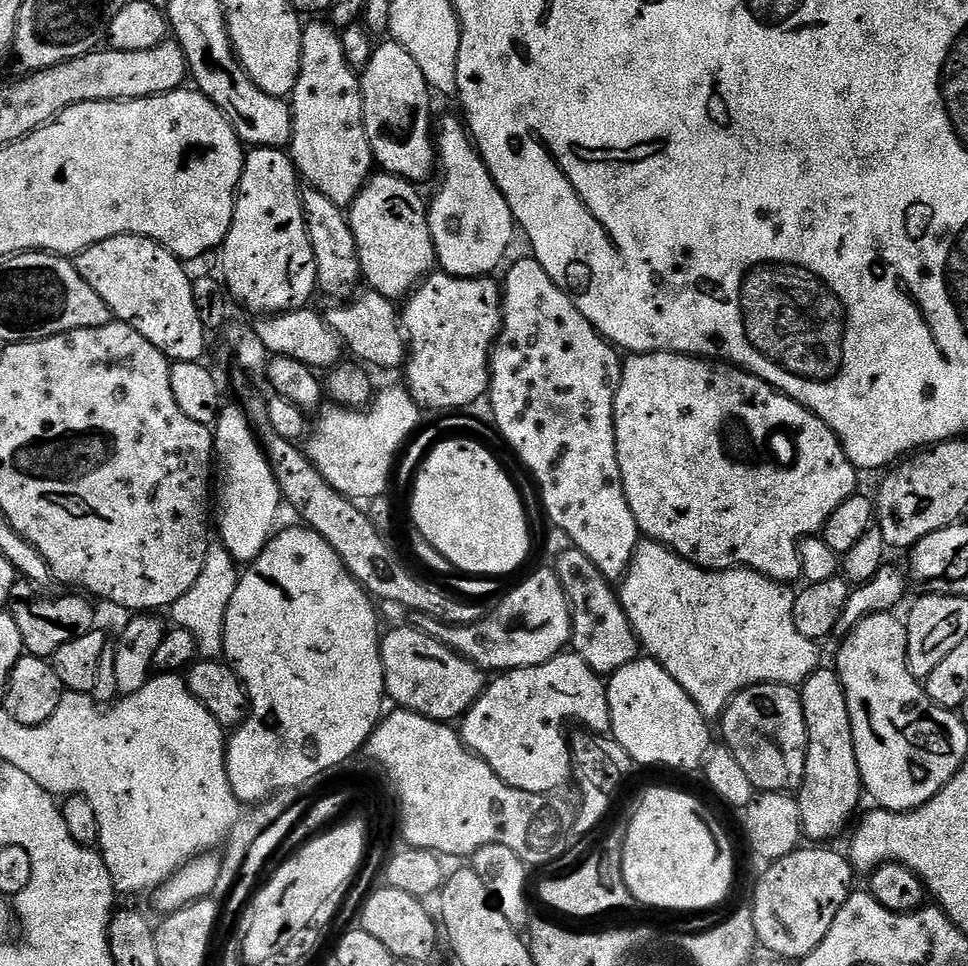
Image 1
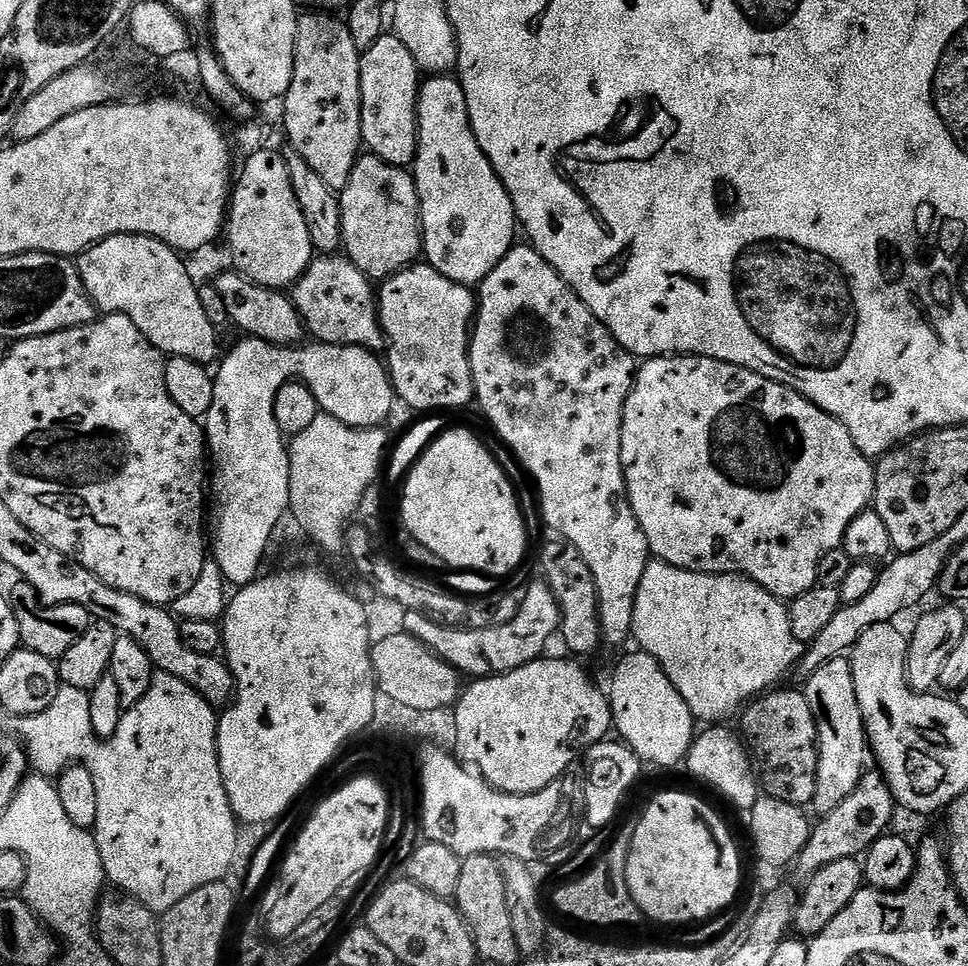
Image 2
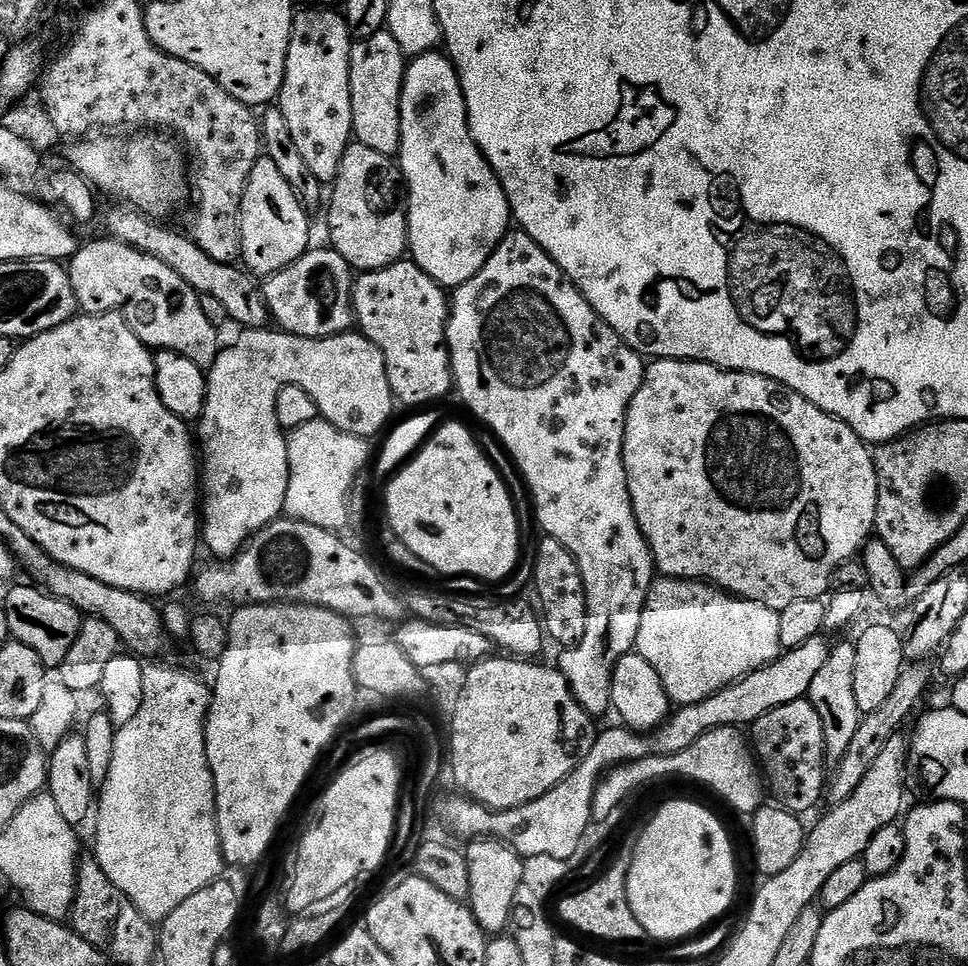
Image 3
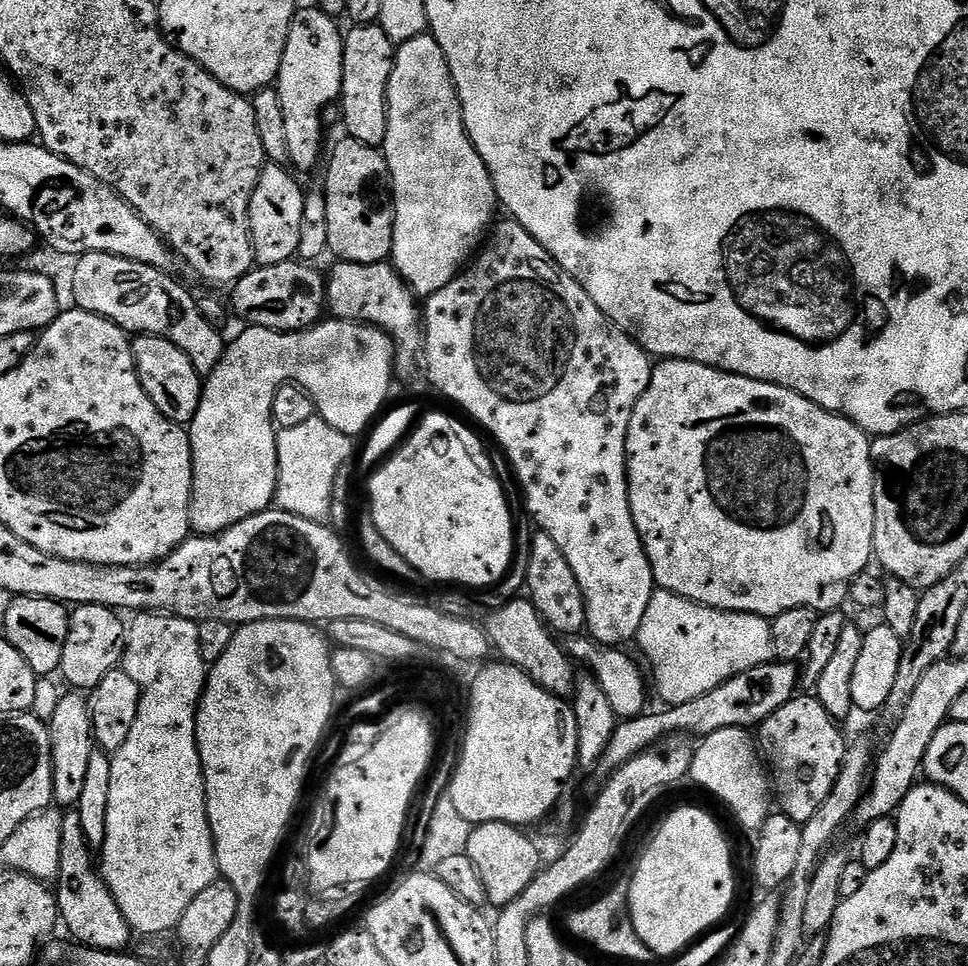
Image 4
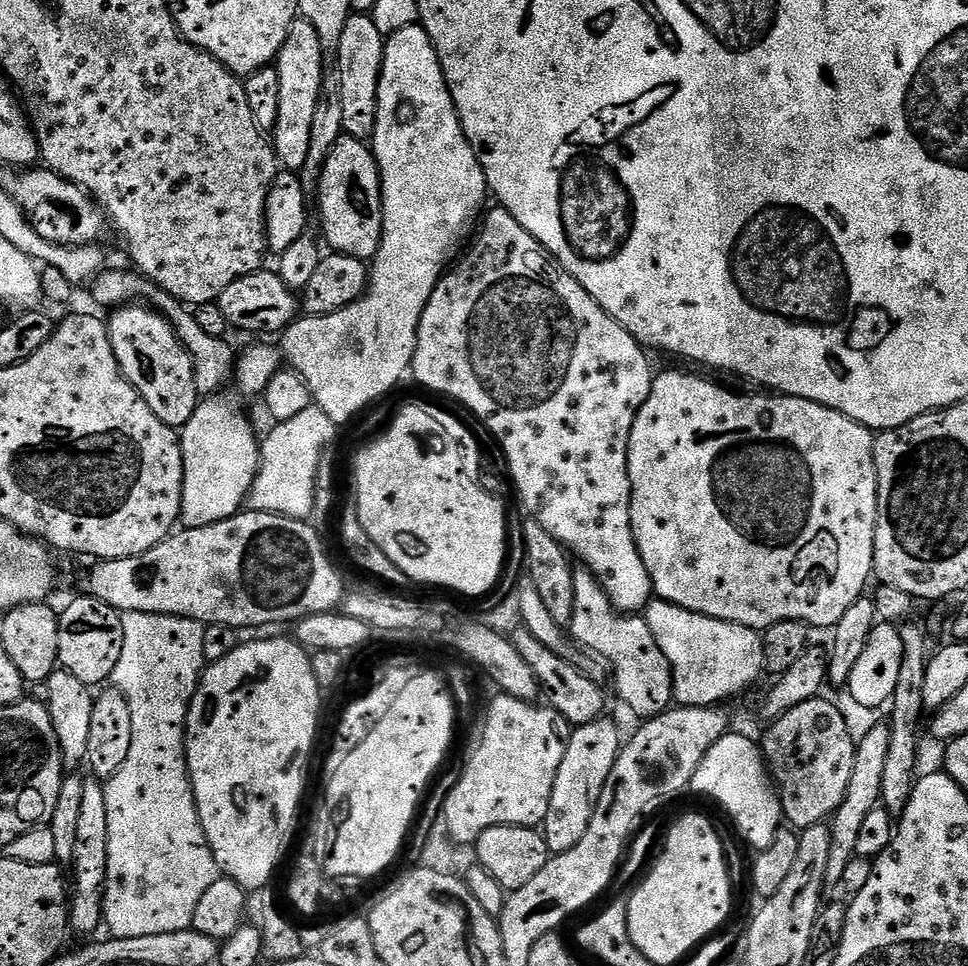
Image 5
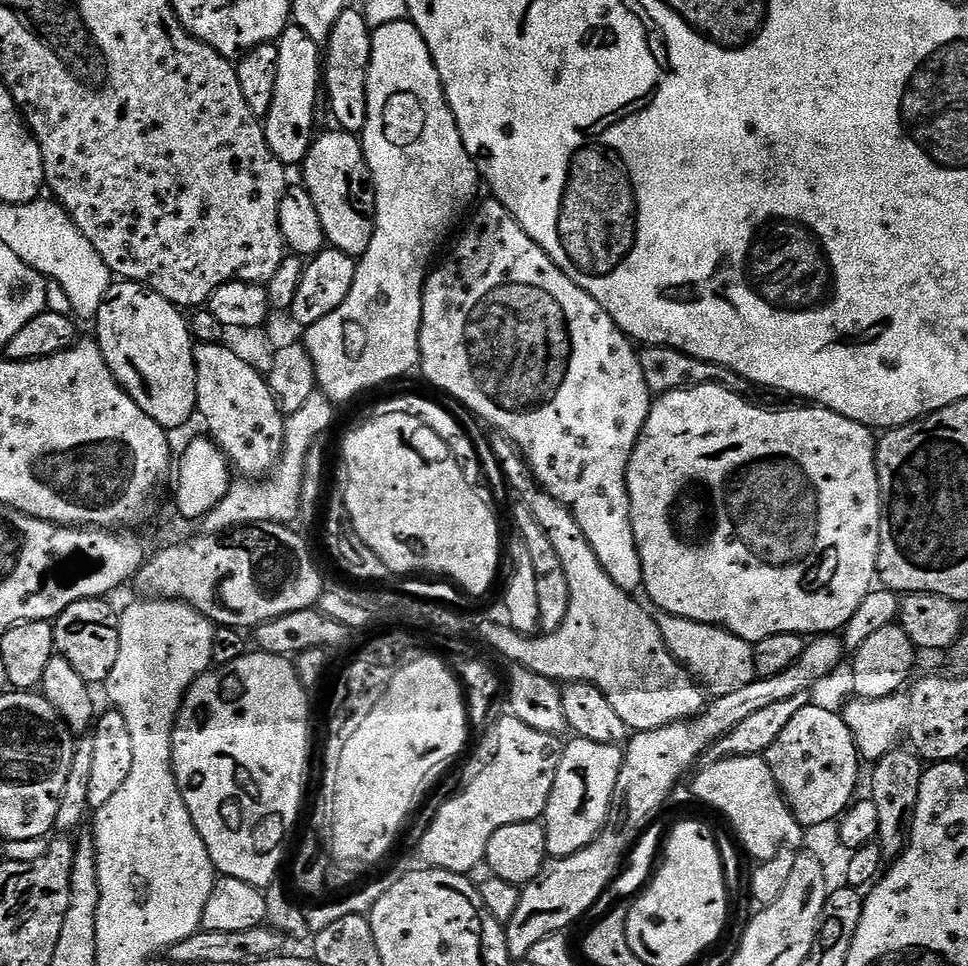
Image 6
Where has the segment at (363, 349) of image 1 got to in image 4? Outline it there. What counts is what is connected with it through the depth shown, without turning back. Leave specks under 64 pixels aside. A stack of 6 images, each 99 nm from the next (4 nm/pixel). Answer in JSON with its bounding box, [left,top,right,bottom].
[230,258,326,332]

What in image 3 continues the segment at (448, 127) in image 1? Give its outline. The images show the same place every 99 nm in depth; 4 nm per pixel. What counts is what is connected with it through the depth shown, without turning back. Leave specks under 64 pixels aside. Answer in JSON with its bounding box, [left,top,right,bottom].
[398,50,513,290]

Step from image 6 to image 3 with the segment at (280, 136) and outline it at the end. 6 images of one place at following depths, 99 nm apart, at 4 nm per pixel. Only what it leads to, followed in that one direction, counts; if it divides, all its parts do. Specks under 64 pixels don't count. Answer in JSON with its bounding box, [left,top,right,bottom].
[278,8,354,182]

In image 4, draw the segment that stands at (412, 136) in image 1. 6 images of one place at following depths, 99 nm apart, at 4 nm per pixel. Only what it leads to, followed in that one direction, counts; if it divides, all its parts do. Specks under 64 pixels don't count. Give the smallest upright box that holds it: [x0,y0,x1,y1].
[338,23,396,148]

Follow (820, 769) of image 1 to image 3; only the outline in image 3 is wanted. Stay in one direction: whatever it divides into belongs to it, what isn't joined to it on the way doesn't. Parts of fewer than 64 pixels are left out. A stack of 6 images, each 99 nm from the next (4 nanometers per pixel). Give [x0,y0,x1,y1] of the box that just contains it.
[806,644,862,761]

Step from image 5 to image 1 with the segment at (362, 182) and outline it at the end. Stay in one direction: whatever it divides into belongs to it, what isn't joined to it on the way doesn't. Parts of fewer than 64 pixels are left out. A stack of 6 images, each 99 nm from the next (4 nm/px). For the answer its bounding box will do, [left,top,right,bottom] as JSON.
[346,175,437,302]

